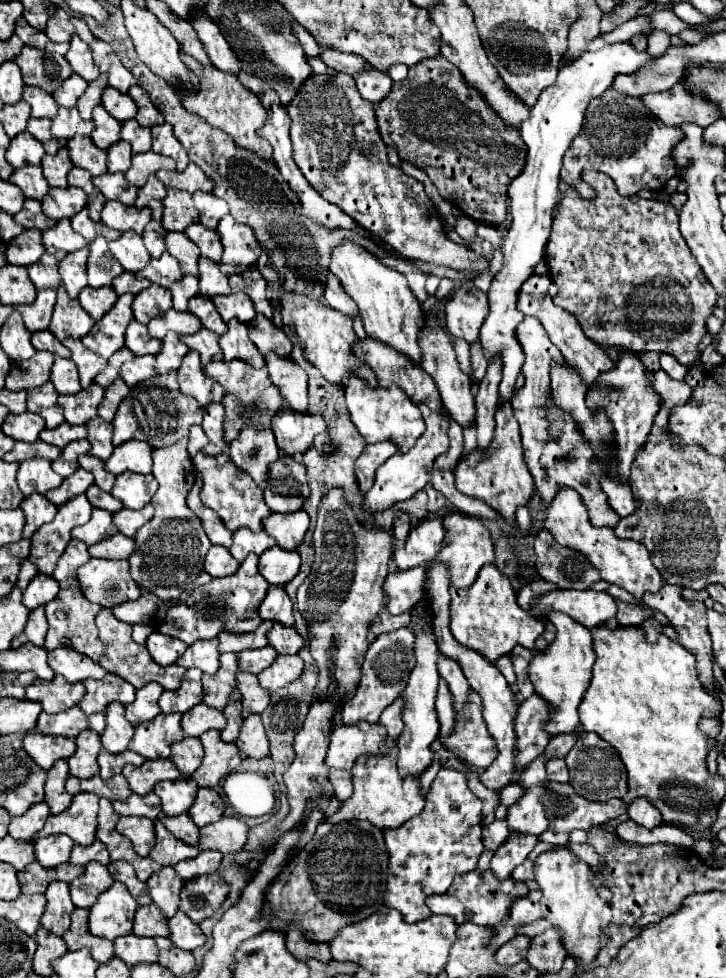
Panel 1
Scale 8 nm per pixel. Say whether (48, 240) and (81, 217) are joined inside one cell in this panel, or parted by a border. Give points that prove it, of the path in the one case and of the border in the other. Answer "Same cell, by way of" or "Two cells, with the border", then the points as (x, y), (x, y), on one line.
Two cells, with the border (70, 219), (72, 228), (77, 233), (80, 233), (83, 237), (85, 237), (87, 241), (90, 242)

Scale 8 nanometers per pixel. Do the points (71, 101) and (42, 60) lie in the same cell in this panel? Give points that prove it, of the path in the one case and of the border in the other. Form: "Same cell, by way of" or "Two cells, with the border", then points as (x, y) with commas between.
Two cells, with the border (52, 94), (61, 86), (61, 83), (63, 83), (65, 79), (68, 79), (74, 72)

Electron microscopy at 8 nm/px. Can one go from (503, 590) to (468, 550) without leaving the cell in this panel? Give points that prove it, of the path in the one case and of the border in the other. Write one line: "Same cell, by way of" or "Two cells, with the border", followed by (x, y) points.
Two cells, with the border (450, 585), (454, 585), (459, 589), (470, 587), (473, 581), (476, 581), (481, 567), (494, 562)

